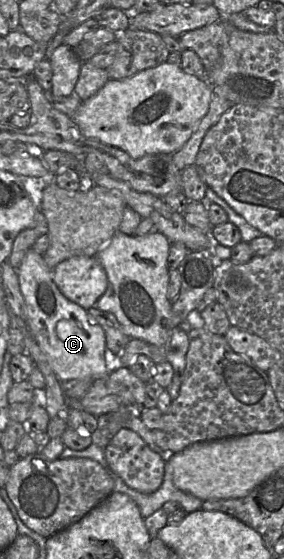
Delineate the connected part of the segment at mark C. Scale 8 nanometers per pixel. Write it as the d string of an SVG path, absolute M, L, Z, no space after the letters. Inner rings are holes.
M30 249L16 269L19 286L26 306L26 323L36 339L40 349L46 354L59 381L74 379L97 380L109 371L105 362L106 337L103 328L89 316L87 310L67 299L53 280L53 271L45 264L43 255Z

